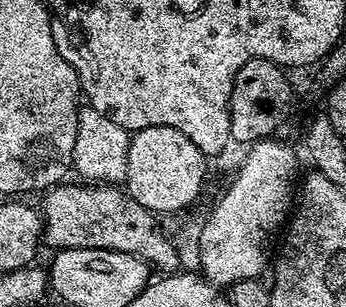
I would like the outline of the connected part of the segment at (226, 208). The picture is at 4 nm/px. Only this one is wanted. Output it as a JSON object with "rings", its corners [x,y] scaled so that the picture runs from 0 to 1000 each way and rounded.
{"rings":[[[772,450],[746,459],[746,466],[731,472],[731,479],[714,495],[723,498],[714,502],[711,524],[691,541],[688,564],[676,573],[676,590],[656,606],[653,629],[633,645],[630,668],[624,668],[607,691],[607,707],[592,707],[581,749],[581,788],[590,801],[607,801],[607,792],[613,792],[616,782],[642,782],[642,837],[630,847],[630,899],[636,909],[653,912],[650,919],[702,912],[705,906],[743,906],[754,886],[766,879],[775,866],[775,847],[769,847],[769,805],[777,801],[780,779],[786,779],[792,765],[801,772],[806,759],[818,752],[821,733],[829,726],[832,707],[841,700],[844,668],[855,651],[855,573],[850,586],[850,557],[861,547],[861,508],[832,472],[812,469],[812,463],[803,459],[803,450]]]}

